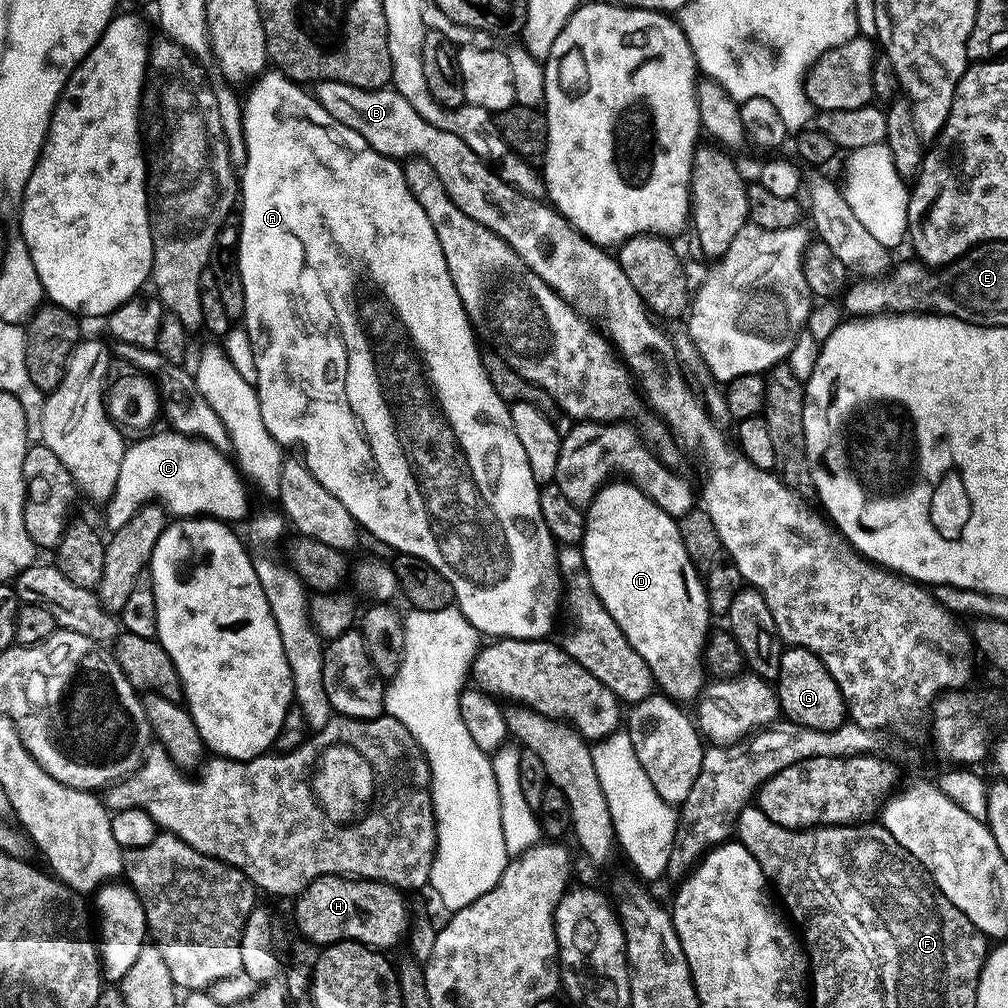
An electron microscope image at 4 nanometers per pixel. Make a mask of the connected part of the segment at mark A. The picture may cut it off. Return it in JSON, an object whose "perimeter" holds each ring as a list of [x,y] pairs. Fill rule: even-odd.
{"perimeter":[[[268,70],[263,73],[251,85],[252,93],[248,96],[248,101],[245,99],[242,104],[242,129],[244,128],[244,176],[239,177],[238,180],[238,196],[242,201],[242,208],[244,204],[244,213],[238,217],[238,223],[240,226],[240,242],[238,245],[238,253],[240,252],[240,265],[238,265],[238,271],[240,277],[242,278],[242,286],[244,287],[244,314],[242,317],[243,327],[248,329],[248,337],[252,343],[252,349],[254,350],[254,362],[256,363],[256,378],[254,382],[272,382],[272,384],[254,384],[256,394],[260,397],[260,409],[263,412],[263,421],[266,422],[267,429],[270,430],[270,434],[274,437],[277,442],[285,442],[284,440],[300,440],[300,444],[304,447],[304,453],[302,453],[302,459],[305,464],[308,465],[309,470],[318,478],[318,482],[322,482],[322,486],[326,486],[326,490],[330,490],[330,494],[334,498],[338,498],[338,502],[342,502],[342,506],[346,506],[348,513],[352,515],[355,514],[356,510],[364,510],[364,504],[370,506],[370,502],[376,502],[382,500],[380,496],[380,490],[386,488],[386,478],[384,478],[384,468],[380,466],[380,458],[376,456],[376,448],[374,448],[374,442],[372,438],[376,438],[376,434],[370,432],[370,428],[366,426],[366,420],[364,420],[364,414],[362,410],[358,408],[358,394],[352,394],[352,390],[372,390],[372,402],[380,406],[380,414],[386,416],[386,422],[390,424],[390,432],[392,432],[392,438],[394,442],[398,444],[398,450],[400,450],[400,458],[402,458],[402,472],[406,472],[406,476],[410,478],[410,486],[414,488],[414,500],[416,500],[416,510],[414,510],[414,518],[416,524],[422,524],[422,526],[416,526],[416,528],[426,528],[426,534],[430,534],[432,538],[432,544],[434,544],[434,554],[436,558],[430,561],[430,566],[434,566],[434,570],[438,570],[446,578],[446,582],[450,582],[450,586],[454,586],[454,594],[456,595],[454,604],[455,607],[460,609],[460,613],[465,616],[469,622],[476,628],[477,632],[483,634],[488,638],[507,638],[509,641],[515,642],[517,640],[543,640],[545,638],[551,637],[552,627],[556,624],[556,615],[561,615],[562,612],[562,571],[560,569],[560,557],[558,555],[558,545],[556,539],[550,534],[550,530],[546,526],[546,522],[542,518],[542,506],[540,505],[540,490],[541,485],[537,484],[534,474],[530,474],[530,462],[526,462],[526,450],[522,450],[522,442],[518,442],[518,434],[514,434],[512,429],[512,414],[509,405],[505,404],[502,398],[498,398],[498,394],[494,394],[494,386],[490,386],[490,378],[486,374],[484,369],[484,364],[482,361],[482,352],[479,352],[476,344],[478,345],[478,336],[474,331],[471,322],[468,320],[468,315],[466,310],[462,306],[462,302],[458,298],[458,290],[454,286],[454,282],[450,278],[450,270],[446,266],[446,258],[442,254],[442,246],[438,242],[438,234],[434,234],[434,226],[430,226],[430,218],[426,218],[426,210],[422,210],[422,206],[414,198],[414,194],[408,189],[408,184],[404,181],[404,169],[393,157],[384,156],[381,152],[374,151],[373,148],[368,147],[366,138],[362,138],[362,134],[358,134],[354,130],[350,130],[350,126],[346,126],[342,122],[338,122],[334,117],[329,116],[327,110],[324,109],[324,105],[316,99],[315,95],[311,91],[303,92],[301,85],[297,81],[288,79],[287,76],[282,72],[277,72],[275,70]],[[300,336],[306,336],[308,344],[308,350],[314,352],[312,356],[308,356],[302,364],[302,368],[290,368],[286,366],[286,384],[284,384],[284,390],[280,390],[280,382],[282,380],[276,380],[276,376],[280,376],[280,370],[278,366],[282,364],[282,358],[288,356],[290,352],[290,344],[292,342],[298,342],[302,344],[298,338]]]}

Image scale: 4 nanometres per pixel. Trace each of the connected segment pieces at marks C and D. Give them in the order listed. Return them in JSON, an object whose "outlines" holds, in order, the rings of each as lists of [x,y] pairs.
{"outlines":[[[[153,431],[148,434],[153,436],[133,444],[131,441],[125,447],[116,493],[110,501],[113,525],[125,524],[139,508],[153,502],[165,513],[173,512],[176,518],[215,518],[225,522],[242,519],[248,512],[248,492],[237,465],[205,438],[167,431]]],[[[612,482],[587,505],[582,555],[592,589],[646,662],[659,691],[677,702],[695,701],[706,688],[702,657],[710,640],[710,613],[701,573],[686,554],[679,523],[635,484]]]]}

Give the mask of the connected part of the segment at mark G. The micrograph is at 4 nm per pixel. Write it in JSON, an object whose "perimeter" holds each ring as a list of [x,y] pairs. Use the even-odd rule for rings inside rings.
{"perimeter":[[[788,646],[781,651],[780,654],[780,674],[778,679],[775,681],[774,687],[776,689],[776,698],[780,702],[780,711],[786,717],[789,716],[789,721],[792,724],[801,724],[804,728],[813,728],[818,732],[835,732],[836,729],[846,723],[846,717],[848,716],[848,706],[844,702],[844,695],[842,694],[842,690],[838,686],[838,682],[834,682],[834,678],[830,674],[830,670],[826,670],[826,666],[821,660],[813,654],[810,650],[806,650],[805,648],[798,648],[795,646]]]}

